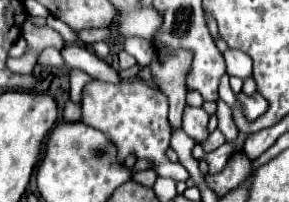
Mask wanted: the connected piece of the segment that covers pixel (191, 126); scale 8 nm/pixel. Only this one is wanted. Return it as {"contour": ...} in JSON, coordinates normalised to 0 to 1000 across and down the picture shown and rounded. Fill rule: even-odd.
{"contour":[[[644,525],[630,584],[630,644],[678,693],[678,713],[706,713],[727,673],[720,653],[720,564],[706,535],[657,535]]]}

